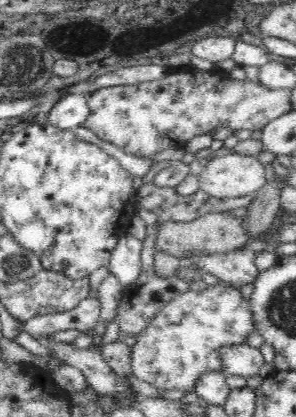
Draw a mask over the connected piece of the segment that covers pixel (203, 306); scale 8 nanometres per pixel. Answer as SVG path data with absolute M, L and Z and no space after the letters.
M221 281L202 292L190 289L186 294L175 296L157 316L153 316L151 324L131 347L133 375L157 390L191 392L204 372L221 371L227 376L221 363L221 348L245 344L247 335L255 330L254 326L250 299L243 299L241 290Z

